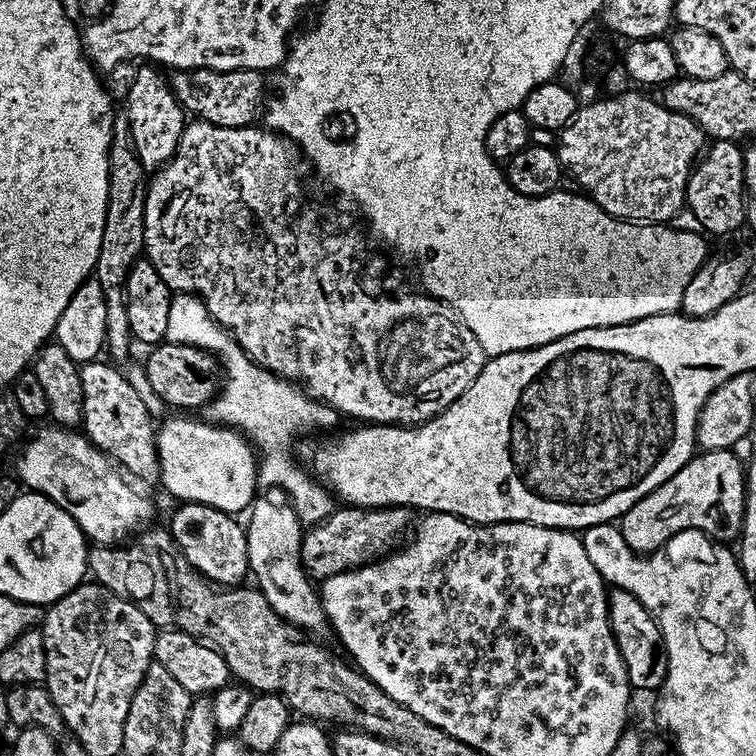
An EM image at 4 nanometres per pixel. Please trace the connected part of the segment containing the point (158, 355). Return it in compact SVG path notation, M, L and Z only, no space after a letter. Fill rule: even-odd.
M157 344L144 360L144 380L148 383L147 391L157 396L164 404L176 408L172 410L203 409L215 400L218 385L222 380L222 369L211 352L203 352L189 344Z

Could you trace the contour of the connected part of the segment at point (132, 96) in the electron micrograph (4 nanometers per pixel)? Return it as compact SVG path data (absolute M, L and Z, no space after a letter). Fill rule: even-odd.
M156 66L140 67L144 68L137 70L136 77L128 88L126 115L130 122L130 138L134 142L134 150L141 166L145 170L159 170L176 153L176 147L184 133L186 113L176 100L171 83L163 76L165 73Z

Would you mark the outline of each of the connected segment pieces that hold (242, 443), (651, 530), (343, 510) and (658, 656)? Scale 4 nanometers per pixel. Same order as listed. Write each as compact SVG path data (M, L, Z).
M176 414L173 416L176 416L173 420L166 421L164 425L161 423L156 433L156 449L160 455L159 483L164 483L165 490L168 491L170 495L177 496L177 501L187 502L190 504L205 504L206 506L217 508L218 510L222 510L229 514L240 514L240 511L243 513L245 509L251 505L258 492L258 456L252 445L249 444L247 439L241 436L239 432L231 428L217 426L209 422L207 419L201 418L201 420L191 420L191 418L188 417L191 415L188 414Z
M731 450L701 451L693 455L678 474L643 496L620 517L618 527L622 538L641 554L661 548L674 534L687 528L706 532L720 542L735 541L744 525L745 471L745 465Z
M355 506L337 507L319 524L305 531L304 544L300 548L300 563L313 581L323 582L334 574L350 572L364 564L383 560L393 550L401 547L406 533L413 527L412 516L413 513L403 506L366 509Z
M612 588L608 594L608 617L614 638L618 642L618 650L622 654L622 662L626 666L628 682L633 689L655 693L663 688L664 679L668 676L668 659L666 658L666 642L662 638L662 630L658 622L630 594L621 588Z

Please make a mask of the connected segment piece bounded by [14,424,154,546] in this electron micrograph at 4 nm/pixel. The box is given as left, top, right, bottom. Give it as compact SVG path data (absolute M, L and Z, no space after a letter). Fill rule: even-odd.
M49 425L37 432L16 462L14 470L23 487L54 501L74 518L85 537L98 546L117 545L129 537L129 532L137 533L153 521L153 502L136 490L123 471L98 451L84 433Z

